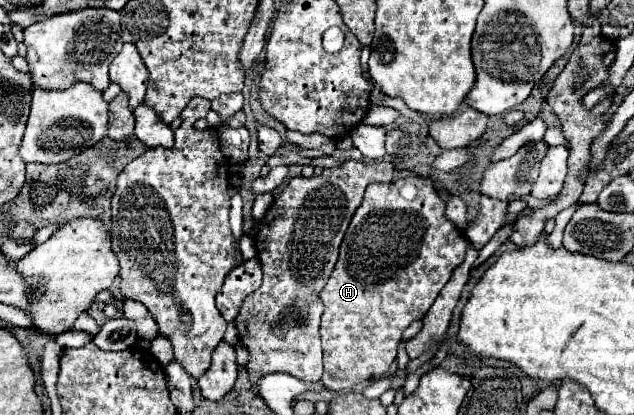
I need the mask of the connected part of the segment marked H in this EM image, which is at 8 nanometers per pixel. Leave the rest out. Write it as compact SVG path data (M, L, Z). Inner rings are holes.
M404 177L390 183L370 183L362 205L356 209L350 227L340 245L336 267L320 291L324 315L320 325L324 373L322 383L334 391L350 391L354 385L368 383L370 377L388 375L396 361L396 349L402 333L412 321L424 319L442 287L448 283L454 267L466 255L466 237L444 217L444 201L434 191L432 181L424 177Z

